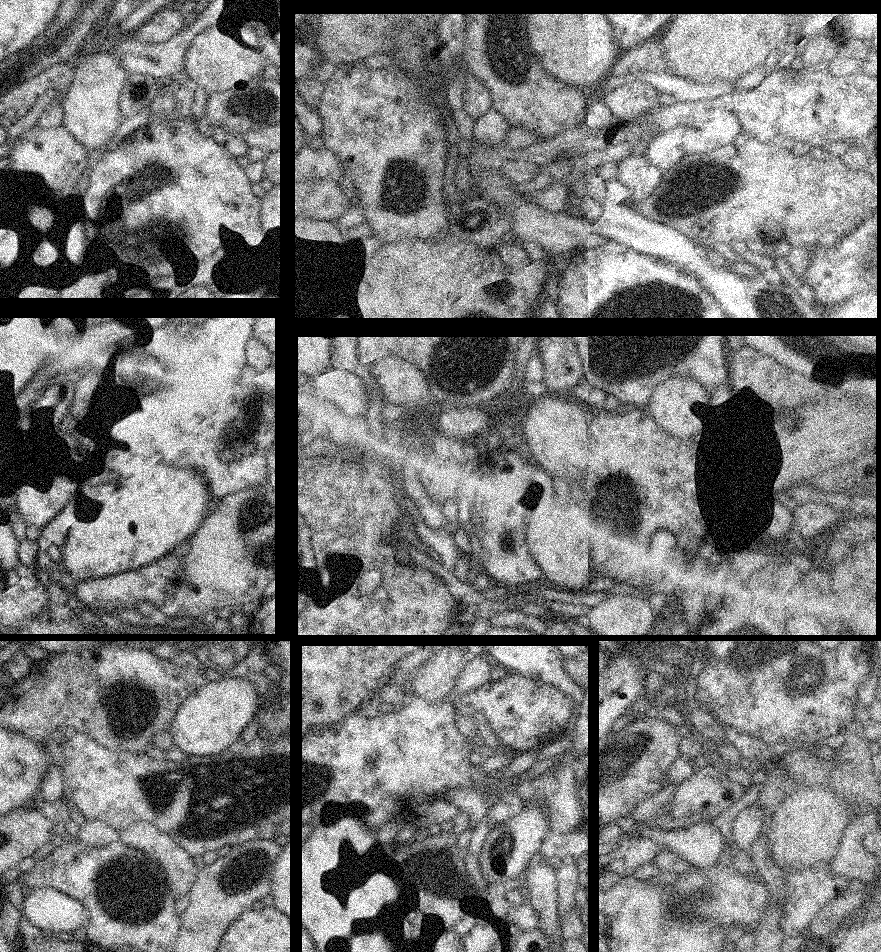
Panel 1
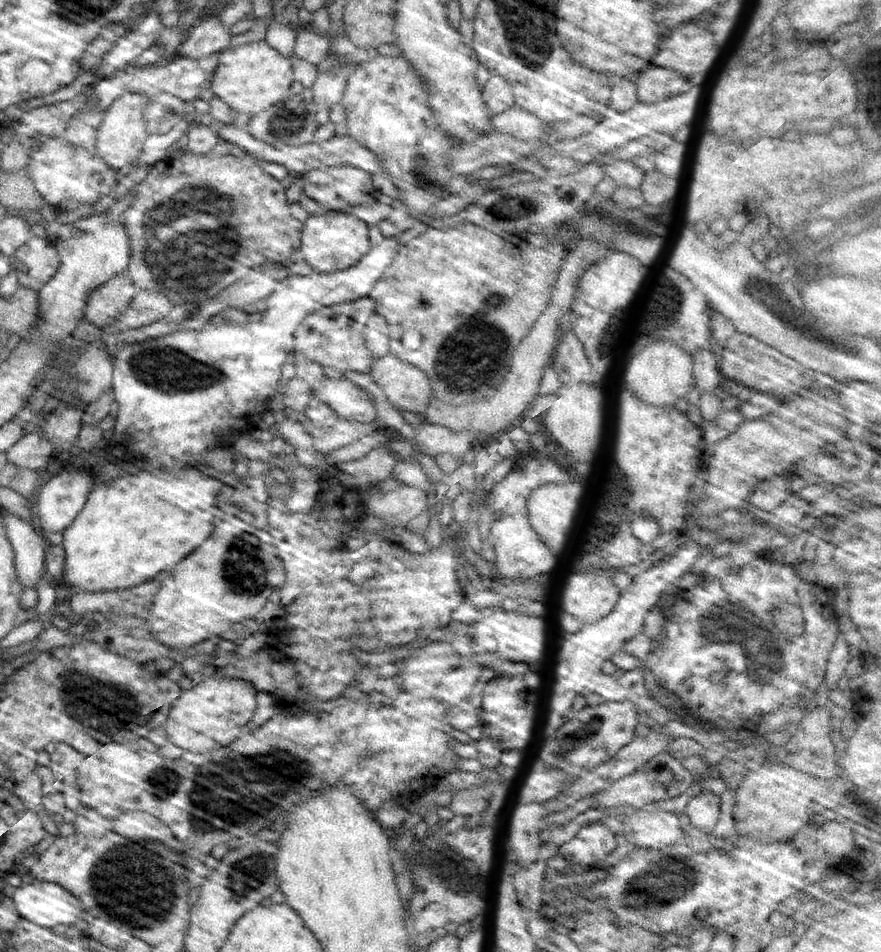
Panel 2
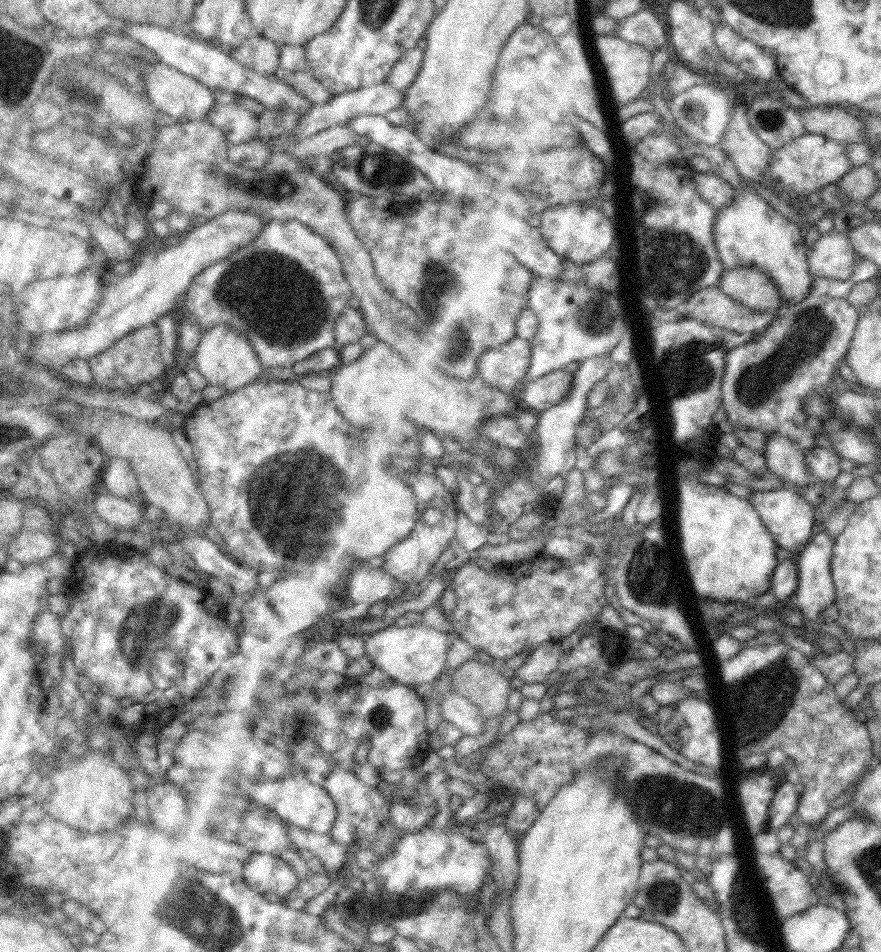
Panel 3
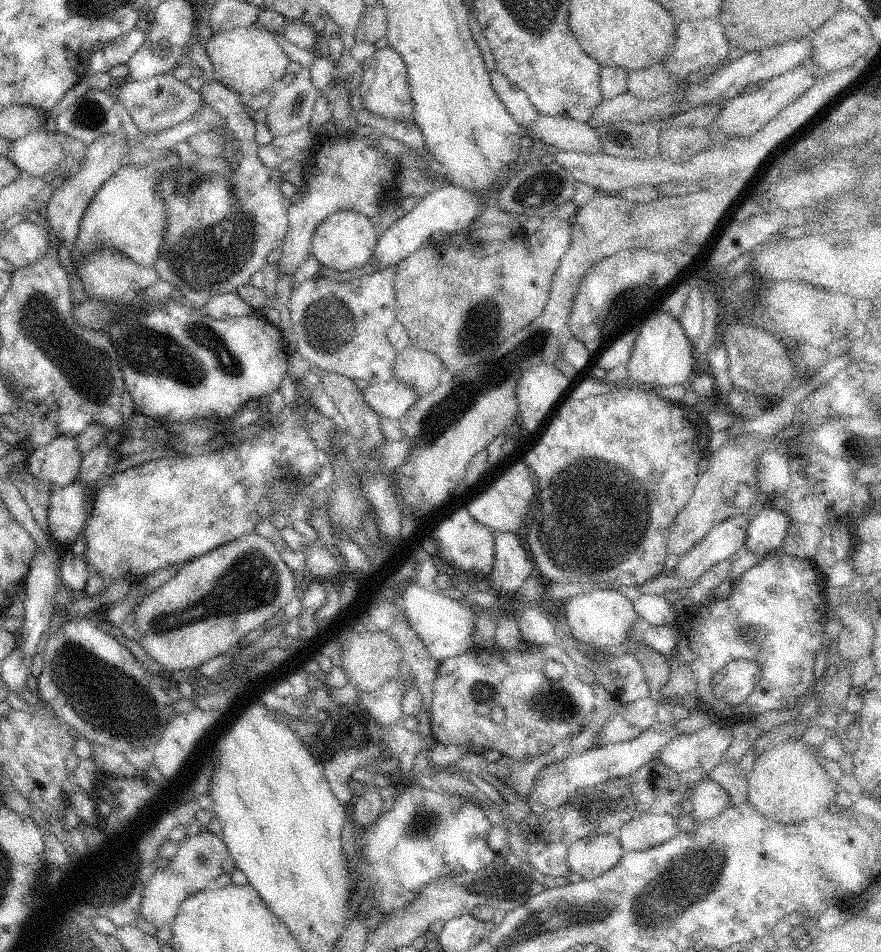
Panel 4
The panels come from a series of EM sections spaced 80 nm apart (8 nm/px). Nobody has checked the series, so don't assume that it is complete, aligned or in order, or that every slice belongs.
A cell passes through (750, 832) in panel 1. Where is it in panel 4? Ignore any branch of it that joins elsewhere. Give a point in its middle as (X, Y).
(708, 799)

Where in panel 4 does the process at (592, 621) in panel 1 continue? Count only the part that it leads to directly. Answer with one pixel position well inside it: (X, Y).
(598, 617)

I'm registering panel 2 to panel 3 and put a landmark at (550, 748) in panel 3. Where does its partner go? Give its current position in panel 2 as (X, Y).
(356, 731)

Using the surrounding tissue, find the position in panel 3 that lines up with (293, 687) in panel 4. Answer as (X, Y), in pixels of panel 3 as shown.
(573, 719)

